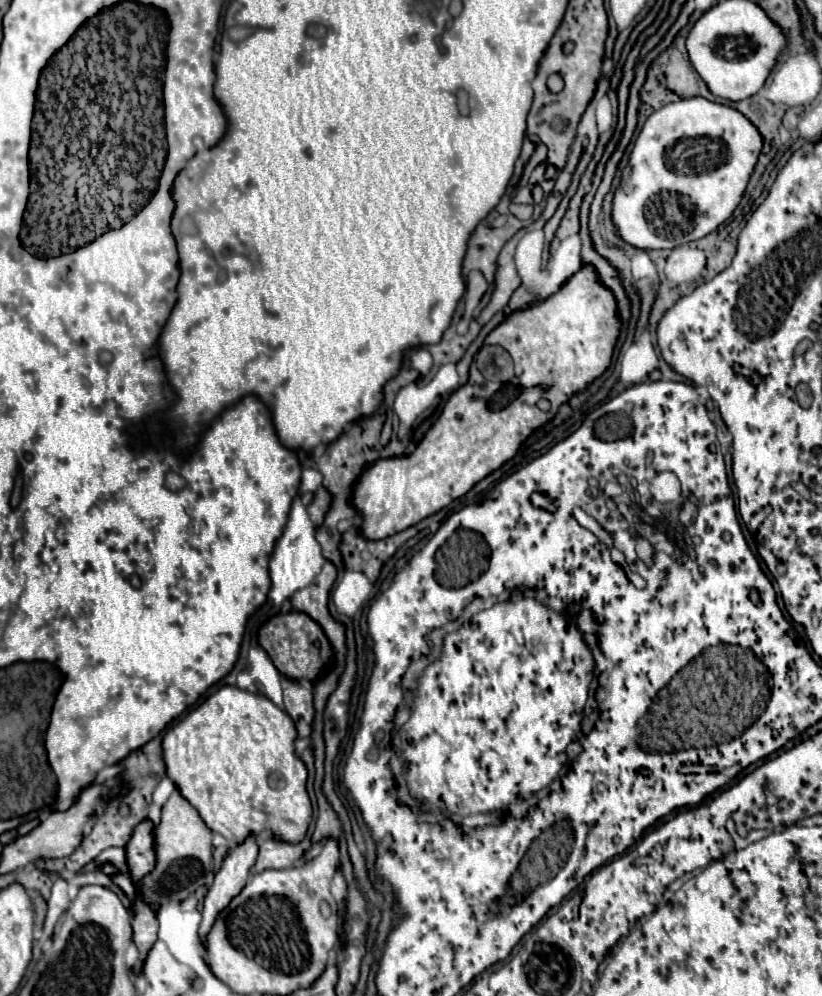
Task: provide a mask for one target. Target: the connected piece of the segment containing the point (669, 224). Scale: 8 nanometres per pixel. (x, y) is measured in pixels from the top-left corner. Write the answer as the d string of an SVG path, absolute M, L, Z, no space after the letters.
M683 98L655 110L633 144L611 202L615 234L639 250L675 248L707 236L737 208L761 146L757 128L729 106Z

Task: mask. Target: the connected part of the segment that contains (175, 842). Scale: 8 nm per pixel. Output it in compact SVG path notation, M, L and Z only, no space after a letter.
M175 790L165 802L161 810L161 822L153 828L153 832L155 832L153 852L157 862L155 868L141 878L137 894L139 898L143 898L143 902L151 906L151 910L157 912L169 896L187 888L197 878L205 876L213 866L213 858L211 858L211 830L205 826L199 812L179 794L179 790Z

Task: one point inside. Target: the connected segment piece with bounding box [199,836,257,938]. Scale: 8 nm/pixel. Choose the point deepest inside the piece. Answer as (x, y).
(236, 867)

